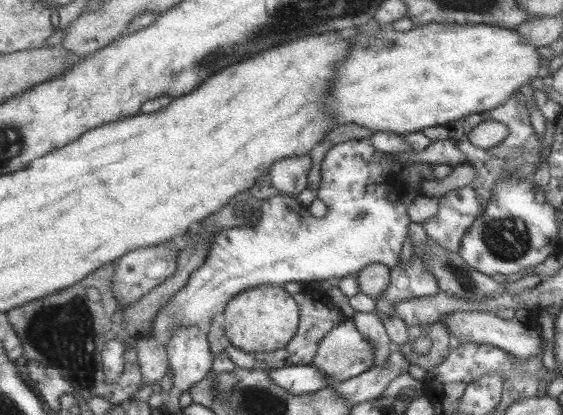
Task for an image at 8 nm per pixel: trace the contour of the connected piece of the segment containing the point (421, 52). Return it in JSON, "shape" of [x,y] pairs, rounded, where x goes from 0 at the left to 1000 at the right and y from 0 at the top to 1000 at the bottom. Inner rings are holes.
{"shape":[[[659,55],[655,72],[632,72],[622,92],[622,128],[618,137],[607,142],[607,154],[600,157],[600,183],[593,186],[590,224],[593,243],[586,243],[586,270],[590,284],[600,301],[636,299],[654,313],[668,318],[703,318],[718,328],[723,320],[742,318],[753,306],[764,304],[798,304],[810,289],[822,287],[826,280],[867,270],[885,253],[895,251],[906,231],[924,210],[943,202],[948,186],[957,183],[963,166],[963,142],[956,113],[938,106],[915,70],[892,67],[892,63],[867,63],[867,58],[796,58],[796,55],[764,55],[748,65],[735,65],[725,77],[700,72],[693,63],[671,65],[670,58]]]}

